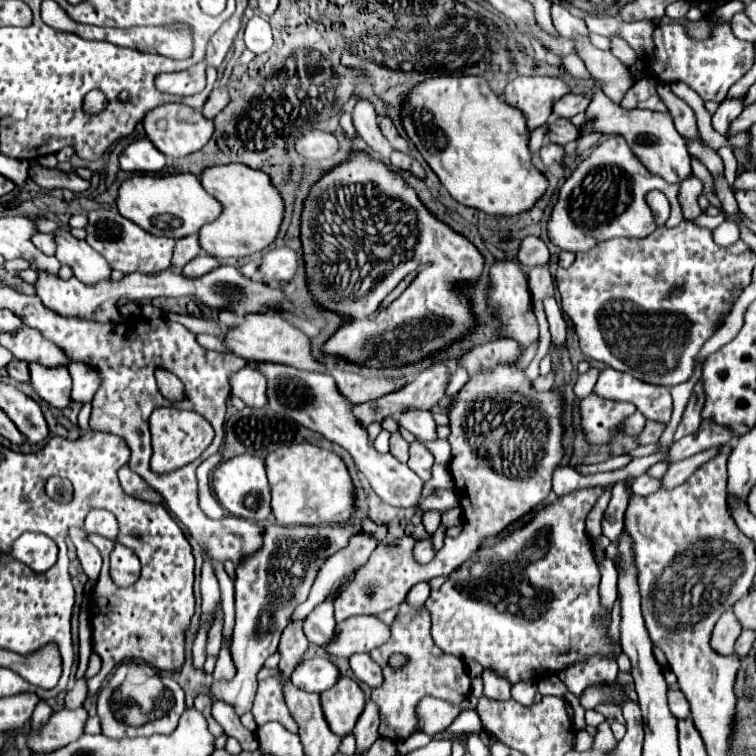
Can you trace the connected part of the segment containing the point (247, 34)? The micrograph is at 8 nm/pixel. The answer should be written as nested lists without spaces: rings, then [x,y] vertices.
[[[262,19],[250,21],[244,31],[244,41],[252,53],[256,53],[256,55],[266,53],[272,47],[272,31],[270,31],[268,23]]]

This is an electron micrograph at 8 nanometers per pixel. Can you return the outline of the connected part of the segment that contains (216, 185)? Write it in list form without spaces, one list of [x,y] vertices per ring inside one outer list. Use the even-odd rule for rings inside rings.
[[[240,163],[218,165],[202,173],[202,185],[224,205],[222,215],[200,231],[200,245],[208,255],[218,259],[250,257],[276,239],[284,217],[284,199],[272,185],[268,173]]]

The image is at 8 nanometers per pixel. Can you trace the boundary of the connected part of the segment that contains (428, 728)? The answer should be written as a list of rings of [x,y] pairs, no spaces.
[[[424,697],[418,705],[420,731],[424,731],[428,735],[436,735],[436,733],[444,731],[446,727],[450,727],[450,723],[458,717],[458,713],[462,709],[474,709],[474,707],[476,707],[474,697],[462,701],[460,705],[452,705],[442,699],[434,699],[434,697]]]

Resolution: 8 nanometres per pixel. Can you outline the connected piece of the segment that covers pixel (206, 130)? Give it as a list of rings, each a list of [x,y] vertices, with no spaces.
[[[166,103],[166,105],[150,111],[150,115],[146,115],[144,129],[146,129],[148,139],[156,145],[158,151],[162,151],[170,159],[178,159],[178,157],[190,155],[194,151],[200,151],[210,141],[210,137],[214,133],[214,123],[210,119],[206,119],[202,113],[190,111],[190,107],[180,107],[178,103],[176,105]]]

